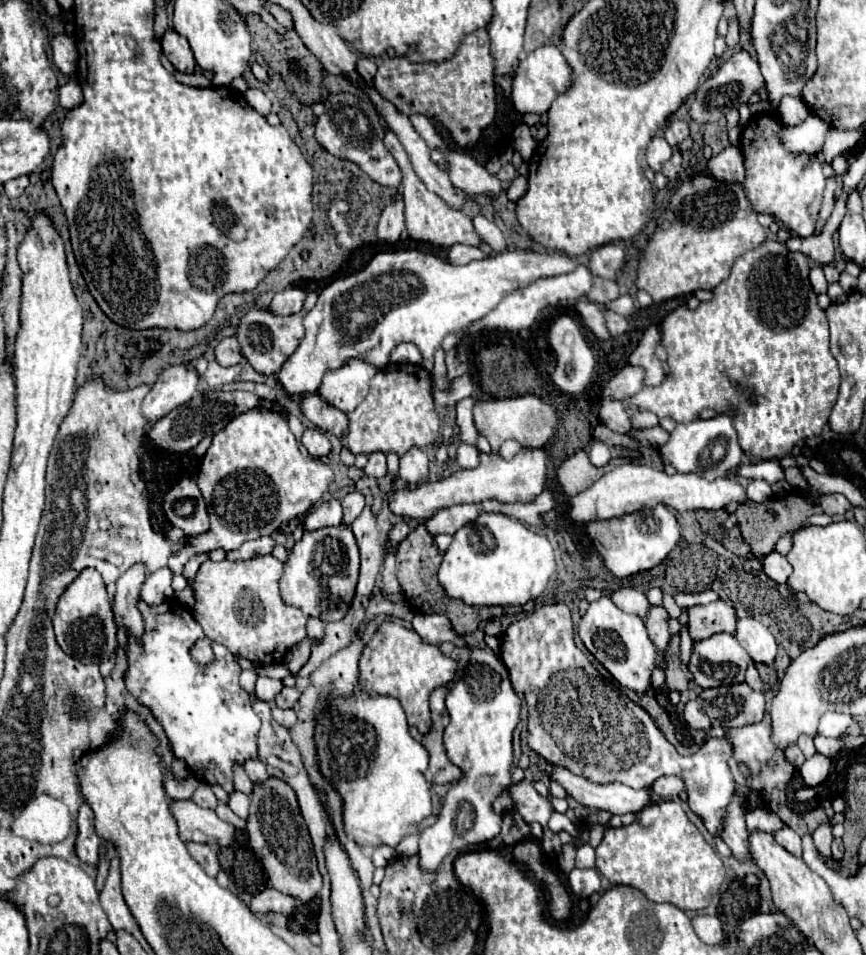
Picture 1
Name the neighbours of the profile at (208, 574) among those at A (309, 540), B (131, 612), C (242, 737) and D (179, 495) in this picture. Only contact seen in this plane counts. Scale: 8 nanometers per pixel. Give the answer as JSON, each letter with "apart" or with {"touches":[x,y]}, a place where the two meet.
{"A":{"touches":[283,600]},"B":"apart","C":{"touches":[198,623]},"D":"apart"}

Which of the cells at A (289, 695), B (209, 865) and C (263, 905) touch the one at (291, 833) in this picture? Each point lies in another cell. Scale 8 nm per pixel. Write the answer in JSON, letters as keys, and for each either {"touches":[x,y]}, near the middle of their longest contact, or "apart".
{"A":"apart","B":"apart","C":{"touches":[284,893]}}

